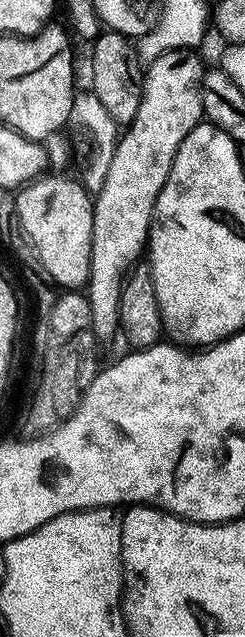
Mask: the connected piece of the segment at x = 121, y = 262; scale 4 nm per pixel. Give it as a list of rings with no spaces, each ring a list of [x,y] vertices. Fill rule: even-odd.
[[[195,50],[170,52],[157,62],[153,62],[145,72],[143,81],[143,101],[137,110],[135,121],[120,135],[119,145],[113,154],[113,164],[109,166],[109,176],[105,186],[95,200],[95,225],[91,235],[91,278],[89,299],[91,302],[91,325],[100,341],[111,340],[121,332],[119,311],[123,285],[129,275],[129,267],[144,259],[151,239],[151,226],[155,223],[155,207],[161,190],[173,170],[173,162],[189,134],[197,130],[205,120],[203,115],[203,78],[205,67],[200,53]]]

